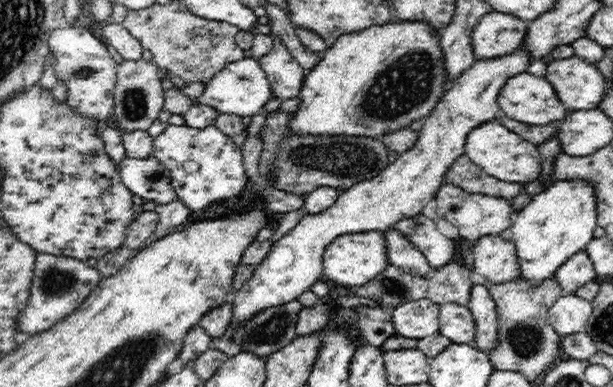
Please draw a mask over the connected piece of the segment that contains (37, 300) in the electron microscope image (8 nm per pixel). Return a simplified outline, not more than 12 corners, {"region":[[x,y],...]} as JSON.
{"region":[[36,251],[20,332],[78,310],[102,276],[85,261]]}

